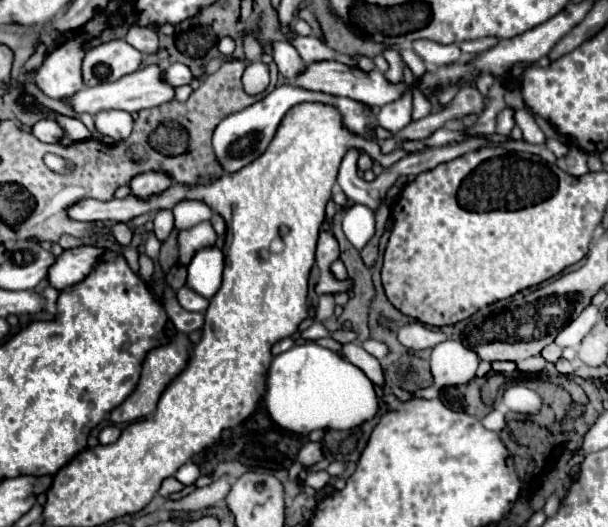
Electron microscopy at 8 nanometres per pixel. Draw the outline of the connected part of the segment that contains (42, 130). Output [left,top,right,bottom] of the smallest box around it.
[32,119,64,143]

